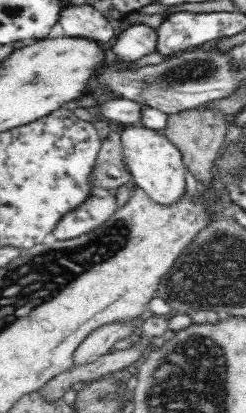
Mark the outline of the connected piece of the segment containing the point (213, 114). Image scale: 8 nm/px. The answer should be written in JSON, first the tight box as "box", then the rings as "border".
{"box":[161,105,228,186],"border":[[[202,105],[191,110],[183,110],[177,114],[168,115],[166,127],[161,130],[164,135],[181,151],[185,166],[193,173],[193,176],[204,186],[209,186],[211,182],[211,170],[213,162],[223,146],[228,123],[226,116],[216,108],[206,108]]]}

